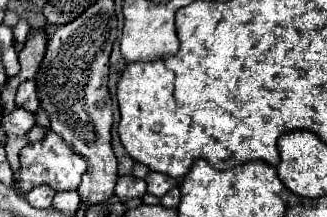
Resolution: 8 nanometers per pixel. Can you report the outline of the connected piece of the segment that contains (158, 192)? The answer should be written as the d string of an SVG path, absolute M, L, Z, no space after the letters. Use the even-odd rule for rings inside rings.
M155 171L147 173L145 183L147 183L147 193L149 195L155 195L155 197L163 197L169 189L177 187L177 181L175 179L171 179L165 173L155 173Z

